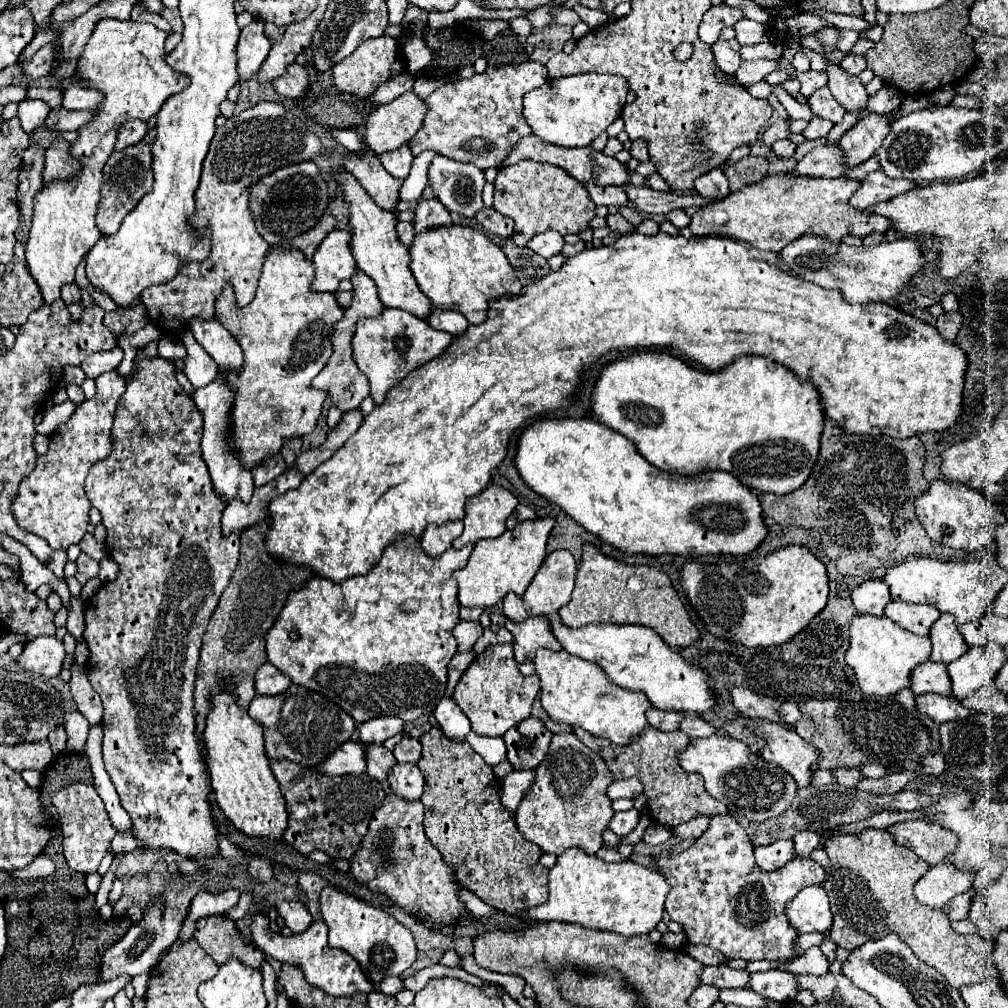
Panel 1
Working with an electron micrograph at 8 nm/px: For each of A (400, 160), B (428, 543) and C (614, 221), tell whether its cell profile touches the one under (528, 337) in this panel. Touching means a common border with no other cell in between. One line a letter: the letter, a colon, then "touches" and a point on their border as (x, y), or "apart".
A: apart
B: touches (439, 525)
C: touches (626, 233)

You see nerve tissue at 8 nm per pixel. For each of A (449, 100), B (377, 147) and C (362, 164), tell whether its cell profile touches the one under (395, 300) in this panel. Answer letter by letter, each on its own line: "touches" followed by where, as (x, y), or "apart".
A: apart
B: apart
C: touches (366, 191)

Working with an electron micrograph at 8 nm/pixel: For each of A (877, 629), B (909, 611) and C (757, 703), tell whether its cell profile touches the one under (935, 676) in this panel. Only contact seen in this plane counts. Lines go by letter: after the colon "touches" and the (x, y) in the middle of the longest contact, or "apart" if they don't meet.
A: touches (911, 672)
B: apart
C: apart

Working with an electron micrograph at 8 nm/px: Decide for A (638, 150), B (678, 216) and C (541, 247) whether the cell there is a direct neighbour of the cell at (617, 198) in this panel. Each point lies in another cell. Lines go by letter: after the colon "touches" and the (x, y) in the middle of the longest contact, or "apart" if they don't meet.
A: apart
B: apart
C: apart

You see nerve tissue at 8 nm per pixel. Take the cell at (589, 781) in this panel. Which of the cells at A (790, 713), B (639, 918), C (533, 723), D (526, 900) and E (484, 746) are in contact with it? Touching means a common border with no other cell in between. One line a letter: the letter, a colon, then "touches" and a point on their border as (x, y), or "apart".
A: apart
B: touches (578, 848)
C: touches (546, 753)
D: touches (523, 835)
E: apart

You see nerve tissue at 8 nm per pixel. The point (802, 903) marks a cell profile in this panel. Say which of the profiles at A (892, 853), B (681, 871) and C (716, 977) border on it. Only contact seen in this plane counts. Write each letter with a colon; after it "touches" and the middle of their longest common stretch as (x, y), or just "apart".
A: touches (830, 907)
B: touches (791, 900)
C: apart

